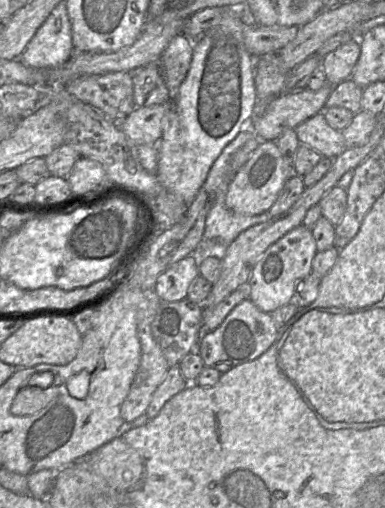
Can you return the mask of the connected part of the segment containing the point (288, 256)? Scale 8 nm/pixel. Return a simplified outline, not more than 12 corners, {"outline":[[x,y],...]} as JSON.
{"outline":[[312,230],[270,245],[247,283],[263,312],[287,304],[312,272]]}

